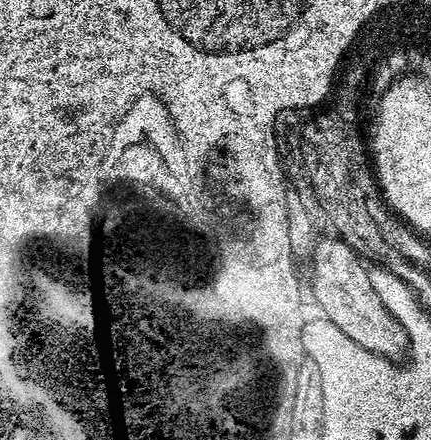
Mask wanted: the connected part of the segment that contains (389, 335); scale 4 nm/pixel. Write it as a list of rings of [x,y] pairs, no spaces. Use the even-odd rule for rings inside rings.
[[[334,238],[334,243],[318,242],[312,248],[313,268],[309,271],[307,287],[313,290],[313,299],[324,318],[331,320],[335,326],[355,345],[363,345],[376,355],[385,359],[400,360],[408,352],[409,338],[399,325],[399,321],[379,301],[375,289],[371,289],[369,267],[356,252],[348,247],[341,238]]]

